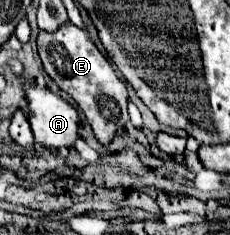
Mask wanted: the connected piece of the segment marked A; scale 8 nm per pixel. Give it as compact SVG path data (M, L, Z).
M27 85L29 101L29 123L35 141L47 149L73 149L79 139L79 113L65 99L39 89L39 85Z

